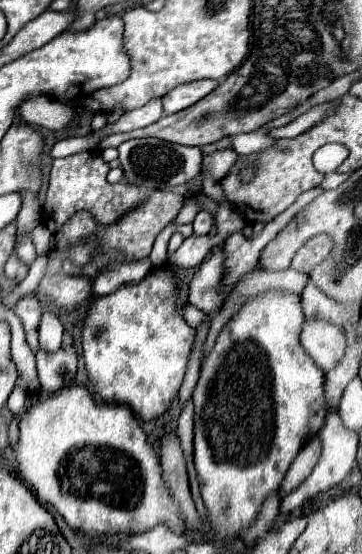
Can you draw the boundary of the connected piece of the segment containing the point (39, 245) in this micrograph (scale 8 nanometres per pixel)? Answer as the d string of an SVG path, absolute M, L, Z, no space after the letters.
M40 223L32 231L32 243L36 247L36 255L48 255L54 249L54 235L48 231L46 225Z

